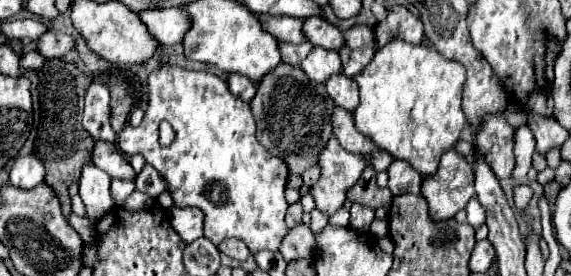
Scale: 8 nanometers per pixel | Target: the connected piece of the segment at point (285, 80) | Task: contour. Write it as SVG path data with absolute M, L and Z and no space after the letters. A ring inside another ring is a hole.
M282 63L258 83L258 91L250 107L258 127L258 141L264 149L282 157L290 173L302 175L306 169L318 165L318 153L322 153L326 141L332 137L332 111L336 107L324 85L310 81L300 67Z

